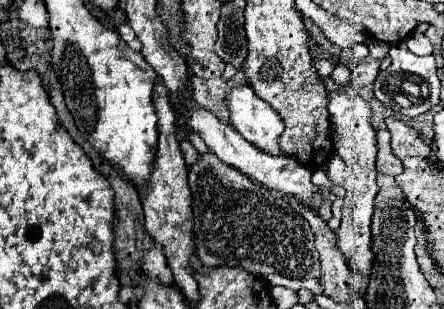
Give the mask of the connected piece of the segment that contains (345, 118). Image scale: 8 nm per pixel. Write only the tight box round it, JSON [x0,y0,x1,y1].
[329,83,377,279]

